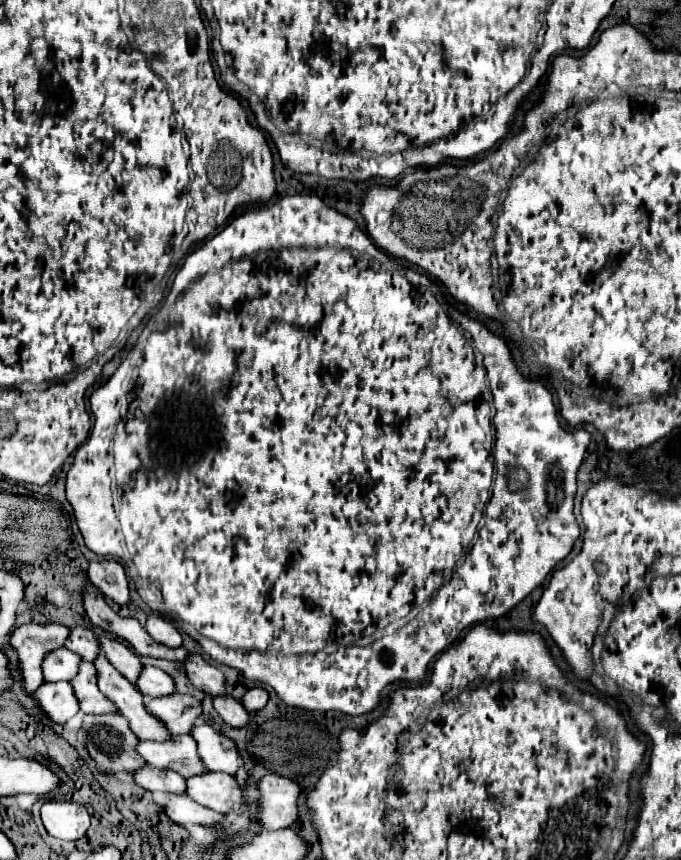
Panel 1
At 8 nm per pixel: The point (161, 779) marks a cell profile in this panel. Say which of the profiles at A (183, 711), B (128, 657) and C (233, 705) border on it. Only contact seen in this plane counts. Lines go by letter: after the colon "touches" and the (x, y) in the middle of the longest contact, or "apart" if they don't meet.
A: apart
B: apart
C: apart

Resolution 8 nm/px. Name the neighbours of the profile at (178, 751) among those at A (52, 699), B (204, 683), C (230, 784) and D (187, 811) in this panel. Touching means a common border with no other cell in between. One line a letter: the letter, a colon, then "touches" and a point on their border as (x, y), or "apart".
A: apart
B: apart
C: touches (196, 774)
D: apart

